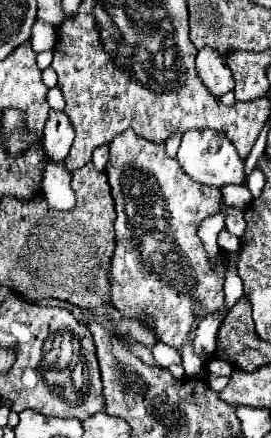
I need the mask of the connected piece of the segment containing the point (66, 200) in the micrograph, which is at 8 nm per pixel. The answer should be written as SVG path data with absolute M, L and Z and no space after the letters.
M48 165L46 173L44 173L44 183L42 183L42 191L44 197L50 205L50 209L74 209L76 207L76 193L70 185L72 175L64 169L56 165Z

